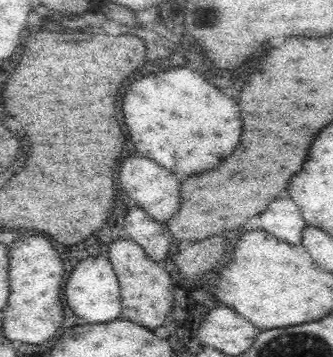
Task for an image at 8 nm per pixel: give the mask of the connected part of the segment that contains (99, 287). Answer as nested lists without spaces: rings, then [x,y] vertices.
[[[108,255],[104,257],[86,257],[82,259],[74,271],[70,273],[68,283],[64,287],[66,301],[73,313],[86,319],[86,323],[106,323],[121,317],[122,304],[120,284],[112,269]]]

